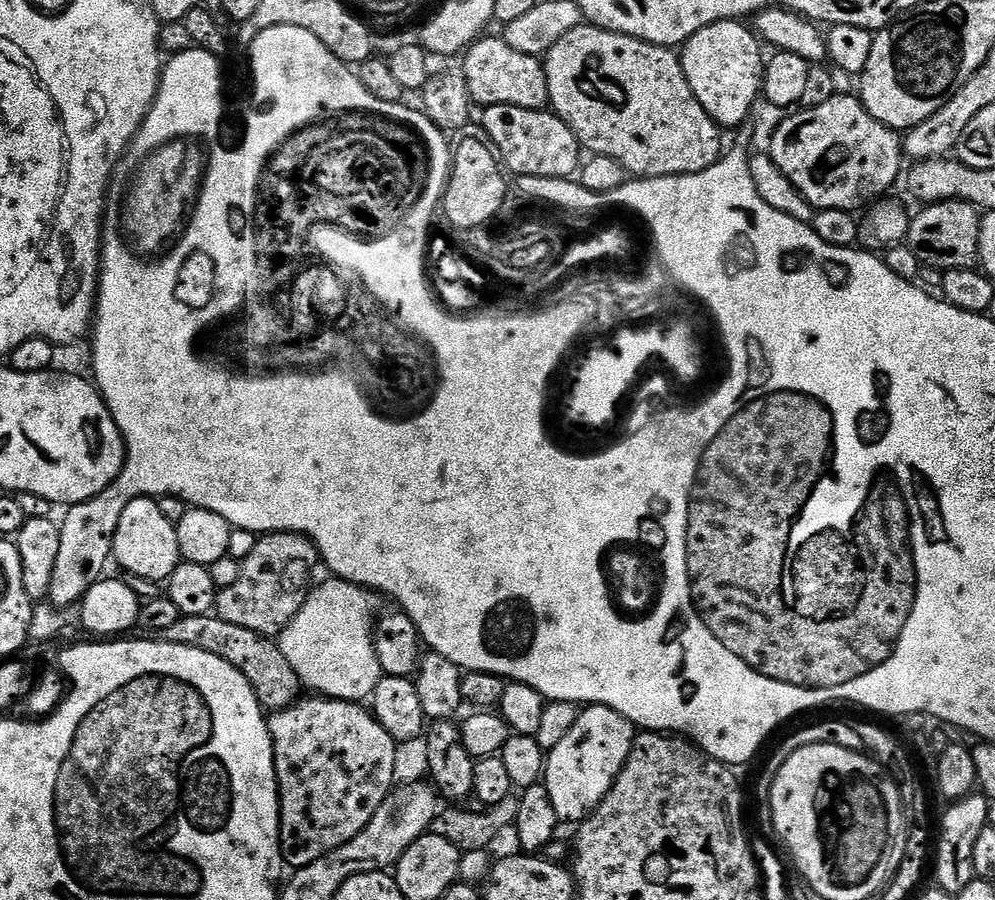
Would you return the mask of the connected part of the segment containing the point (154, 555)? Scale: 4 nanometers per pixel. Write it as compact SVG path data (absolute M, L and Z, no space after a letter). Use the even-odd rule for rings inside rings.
M152 498L129 502L118 522L110 547L115 563L120 563L130 575L140 580L167 582L182 563L176 524L168 519L161 505Z

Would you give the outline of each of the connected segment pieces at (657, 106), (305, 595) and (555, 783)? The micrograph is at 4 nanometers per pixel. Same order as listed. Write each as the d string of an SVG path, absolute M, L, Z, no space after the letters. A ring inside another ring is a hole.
M581 26L571 30L570 33L565 35L563 39L558 41L547 52L543 65L544 72L547 74L548 84L551 86L551 111L559 116L561 120L568 123L572 133L578 137L581 145L589 153L605 156L606 158L614 158L618 162L622 162L622 166L633 177L689 176L690 174L698 174L702 170L714 166L722 159L722 152L720 152L720 135L722 135L722 129L716 121L710 118L710 114L698 102L694 90L690 90L690 82L686 82L686 74L682 70L680 57L672 48L663 48L660 44L651 44L633 36L624 36L620 32L608 32L604 28Z
M270 532L257 539L255 548L242 560L242 565L240 578L219 593L217 615L226 622L234 622L234 626L246 626L246 630L254 630L269 638L279 637L294 622L321 579L322 555L316 543L307 536L299 536L297 532Z
M605 704L585 707L568 733L547 753L542 783L561 821L583 822L607 799L634 751L637 729Z

